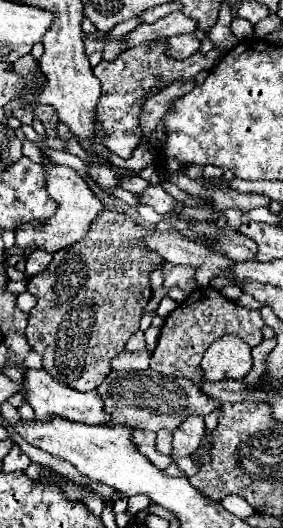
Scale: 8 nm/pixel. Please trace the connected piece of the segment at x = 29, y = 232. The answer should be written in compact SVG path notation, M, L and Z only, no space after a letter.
M44 154L44 170L46 170L46 180L48 180L48 192L54 200L58 200L58 212L52 220L42 220L42 222L34 220L34 224L22 224L16 230L16 244L22 248L28 248L30 244L38 244L38 248L54 254L82 240L88 234L94 220L104 212L104 206L76 170L54 164L46 154Z

